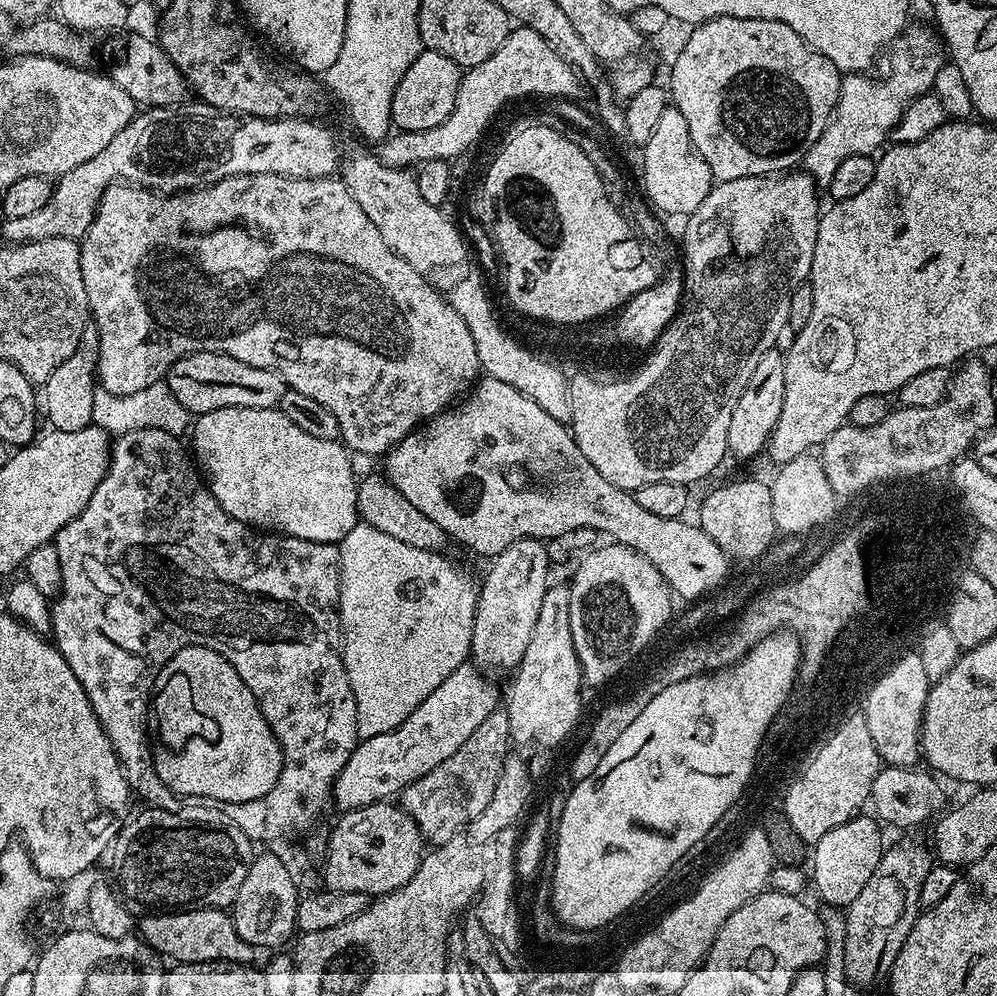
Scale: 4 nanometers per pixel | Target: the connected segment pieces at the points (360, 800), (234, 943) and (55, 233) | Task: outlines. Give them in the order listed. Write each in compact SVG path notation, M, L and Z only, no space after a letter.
M475 663L460 664L458 670L454 670L454 674L450 674L450 678L446 678L446 682L442 682L442 686L438 686L438 690L434 690L434 694L430 694L430 698L423 700L408 715L406 722L399 724L392 732L374 734L374 738L360 740L336 779L335 807L347 810L387 801L389 798L395 797L392 796L395 792L396 795L403 793L404 788L410 786L410 782L422 778L422 774L430 774L430 770L434 770L434 766L446 762L446 758L450 758L450 754L456 753L458 746L462 746L462 742L466 742L466 738L470 738L470 734L474 734L474 730L478 730L478 726L482 726L482 722L486 722L486 718L490 718L490 714L497 711L499 704L496 703L499 700L501 703L501 689L499 692L495 682L487 680L483 675L487 676Z
M225 909L160 910L155 914L141 916L138 920L140 939L161 957L169 956L172 962L197 964L211 960L229 960L235 964L252 964L255 956L258 956L257 949L253 948L250 942L238 938L232 917Z
M189 102L169 108L149 108L137 111L136 117L126 127L114 134L113 140L99 154L94 154L82 166L74 166L66 175L55 181L50 202L40 207L30 218L4 220L4 236L9 245L25 244L27 240L42 238L70 238L79 241L90 230L96 217L96 207L104 191L114 183L127 182L161 194L190 192L208 188L231 176L285 176L295 180L323 180L337 175L342 164L336 136L328 128L316 124L315 119L282 116L279 120L267 120L261 116L245 116L225 112L203 102Z

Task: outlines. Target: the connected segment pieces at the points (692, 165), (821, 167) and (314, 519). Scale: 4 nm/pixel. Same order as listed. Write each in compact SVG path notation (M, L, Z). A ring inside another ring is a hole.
M670 106L658 121L654 134L650 134L650 142L642 146L644 152L644 192L647 203L657 213L669 212L672 216L687 218L698 206L702 206L702 198L710 194L712 171L710 166L698 154L694 142L690 138L690 130L686 127L686 118L682 118L682 110Z
M912 22L892 41L887 56L889 72L881 80L871 80L868 74L848 74L841 79L838 102L826 122L826 130L806 150L802 161L803 171L813 176L817 185L827 186L845 158L872 156L889 143L906 109L918 97L931 93L934 78L938 78L938 70L946 62L946 45L935 27Z
M223 408L222 410L201 412L195 417L195 420L196 425L192 428L192 444L190 443L195 463L198 465L209 490L214 494L214 498L222 506L222 510L226 510L226 514L230 514L238 522L247 524L249 528L263 530L268 534L293 536L310 542L335 545L339 545L340 541L346 538L346 534L350 534L357 527L356 503L358 502L358 494L356 486L358 475L356 476L355 470L352 469L351 458L353 459L353 457L350 455L349 449L345 448L340 440L314 438L311 434L306 434L306 430L298 430L298 426L294 426L294 422L290 422L290 418L283 416L276 408Z

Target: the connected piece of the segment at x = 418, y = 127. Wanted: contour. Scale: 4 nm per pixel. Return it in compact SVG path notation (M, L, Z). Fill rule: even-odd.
M422 50L414 62L410 62L410 70L402 74L402 82L398 82L398 90L394 90L394 102L390 102L393 129L401 132L421 132L434 130L434 126L442 126L446 118L454 110L454 102L458 98L458 86L462 70L446 54Z

